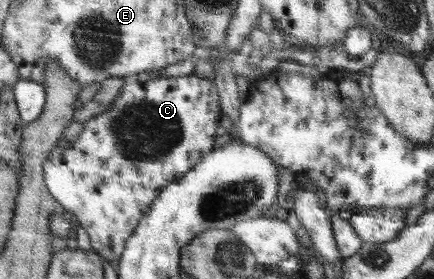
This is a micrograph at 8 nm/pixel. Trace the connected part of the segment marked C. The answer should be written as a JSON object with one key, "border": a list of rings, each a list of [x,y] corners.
{"border":[[[190,74],[158,77],[145,82],[129,79],[106,110],[83,123],[82,133],[68,148],[54,148],[43,163],[48,191],[72,213],[88,234],[91,246],[106,260],[115,263],[122,256],[131,234],[138,228],[162,191],[180,181],[195,165],[212,153],[220,120],[217,86],[211,79]]]}

